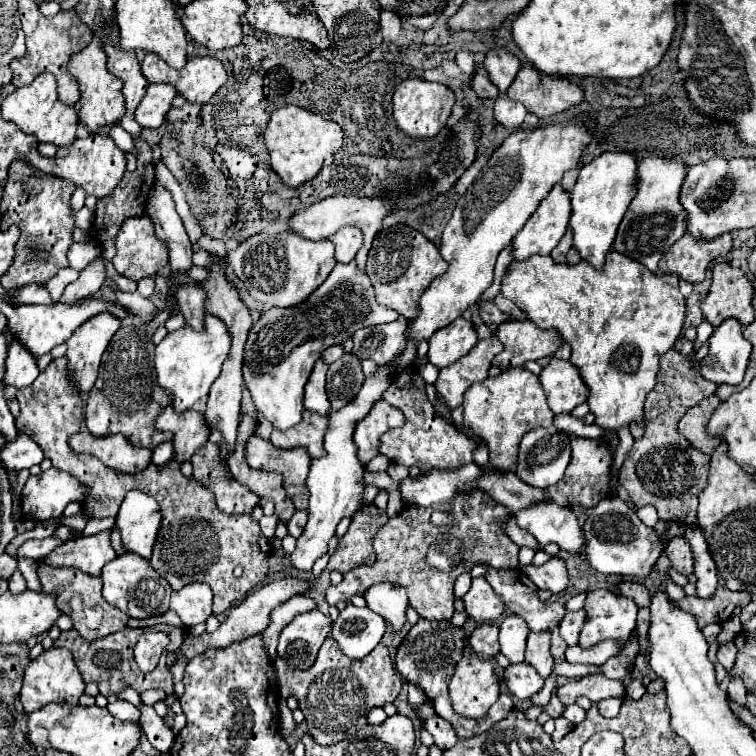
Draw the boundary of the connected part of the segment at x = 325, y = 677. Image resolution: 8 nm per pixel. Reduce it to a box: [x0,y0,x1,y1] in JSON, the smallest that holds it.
[273,636,403,744]

